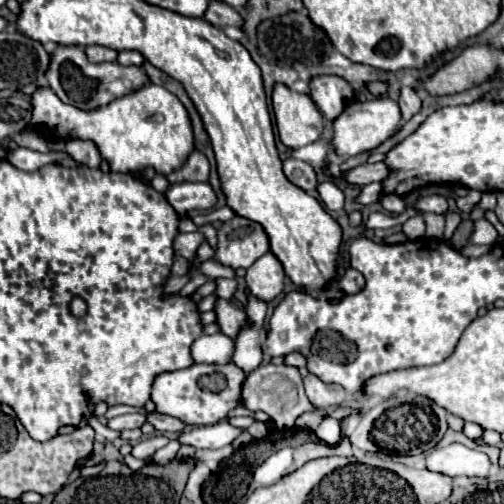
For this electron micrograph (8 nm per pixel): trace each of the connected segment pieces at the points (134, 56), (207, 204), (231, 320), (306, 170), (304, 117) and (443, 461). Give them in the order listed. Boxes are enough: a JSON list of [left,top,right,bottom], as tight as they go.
[[118,51,144,67],[164,183,216,215],[214,299,246,337],[284,157,316,193],[272,83,322,149],[426,443,490,477]]

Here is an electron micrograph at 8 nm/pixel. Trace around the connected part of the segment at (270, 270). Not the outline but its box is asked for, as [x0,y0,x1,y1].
[246,253,284,301]

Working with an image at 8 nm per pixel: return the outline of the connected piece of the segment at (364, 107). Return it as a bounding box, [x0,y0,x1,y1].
[328,97,400,155]

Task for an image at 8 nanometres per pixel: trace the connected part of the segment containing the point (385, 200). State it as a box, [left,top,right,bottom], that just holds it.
[380,195,404,213]

